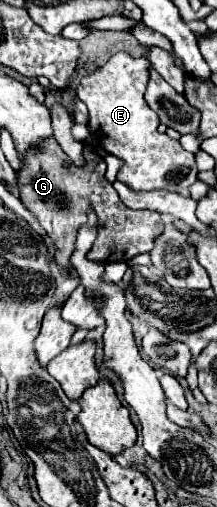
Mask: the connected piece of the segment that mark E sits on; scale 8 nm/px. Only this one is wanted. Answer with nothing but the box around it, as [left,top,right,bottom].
[77,51,197,193]

